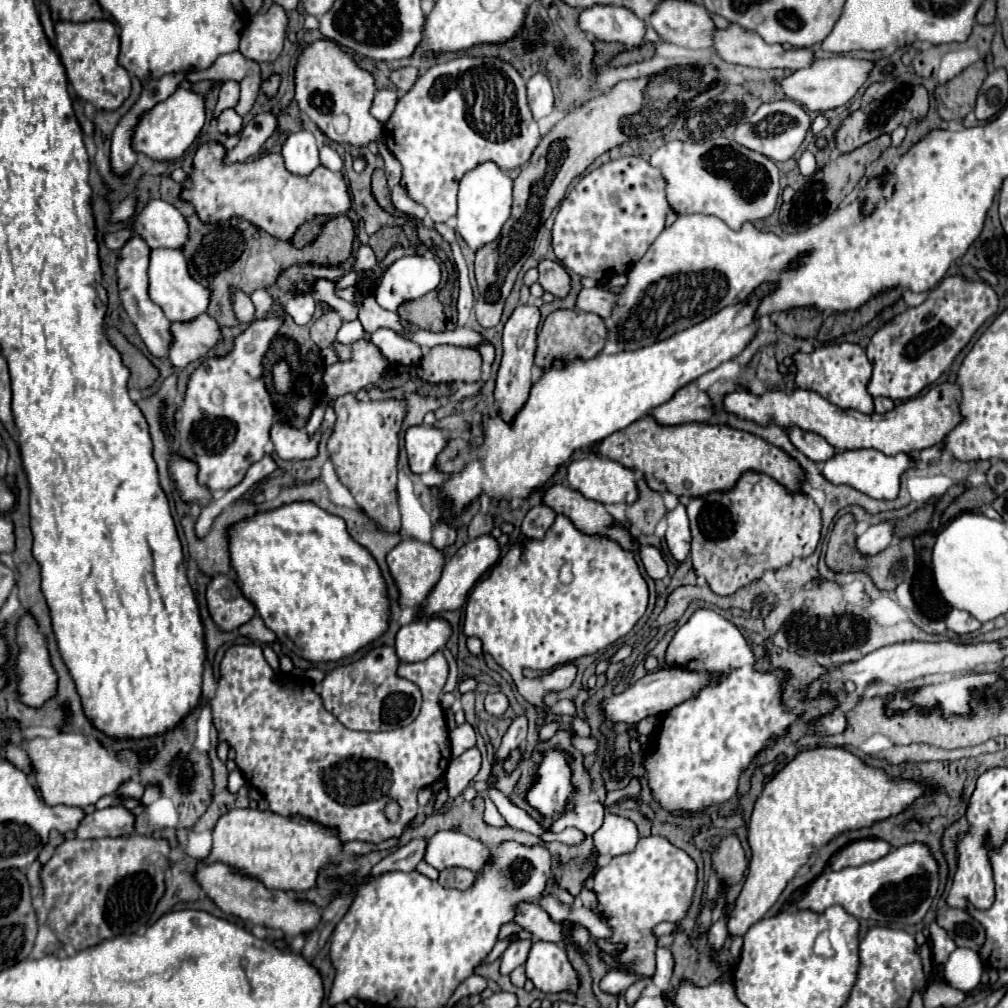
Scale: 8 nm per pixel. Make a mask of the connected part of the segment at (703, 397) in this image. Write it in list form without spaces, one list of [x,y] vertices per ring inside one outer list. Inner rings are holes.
[[[688,383],[682,389],[674,393],[674,397],[656,407],[652,411],[654,419],[660,425],[680,425],[680,423],[692,423],[692,421],[710,421],[714,409],[712,401],[706,391],[700,391],[696,383]]]

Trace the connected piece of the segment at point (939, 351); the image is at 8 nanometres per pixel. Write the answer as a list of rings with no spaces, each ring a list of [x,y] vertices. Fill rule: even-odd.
[[[962,275],[944,277],[922,305],[898,313],[872,335],[866,347],[874,367],[868,393],[894,401],[906,401],[918,395],[954,363],[984,321],[998,311],[998,303],[994,289],[982,281],[968,281]]]

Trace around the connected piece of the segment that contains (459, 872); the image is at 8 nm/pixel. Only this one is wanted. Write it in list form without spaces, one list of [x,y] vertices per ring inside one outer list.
[[[448,867],[448,869],[440,871],[438,883],[442,887],[454,887],[454,889],[462,889],[464,891],[464,889],[468,889],[474,883],[474,877],[476,877],[476,873],[470,871],[470,869]]]

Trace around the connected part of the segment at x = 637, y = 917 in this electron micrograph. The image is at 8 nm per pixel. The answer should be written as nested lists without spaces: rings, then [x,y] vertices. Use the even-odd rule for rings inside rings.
[[[642,837],[636,845],[636,849],[632,853],[626,855],[618,855],[614,857],[608,865],[596,869],[594,873],[594,887],[592,891],[596,893],[598,899],[598,909],[602,913],[602,917],[606,919],[604,923],[610,925],[612,935],[608,937],[610,943],[624,945],[624,951],[618,953],[616,961],[622,963],[628,973],[634,975],[642,975],[642,977],[652,977],[656,971],[656,961],[654,961],[654,951],[656,951],[656,935],[652,933],[654,925],[662,923],[662,921],[672,921],[672,923],[680,923],[694,899],[694,889],[696,889],[696,881],[698,881],[698,869],[694,859],[674,847],[666,837]]]

